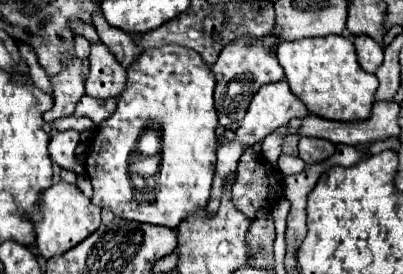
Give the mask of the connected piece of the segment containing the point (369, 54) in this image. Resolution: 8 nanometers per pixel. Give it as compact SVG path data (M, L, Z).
M356 36L354 46L358 54L358 64L362 66L362 70L374 74L376 68L382 64L382 46L370 36Z

